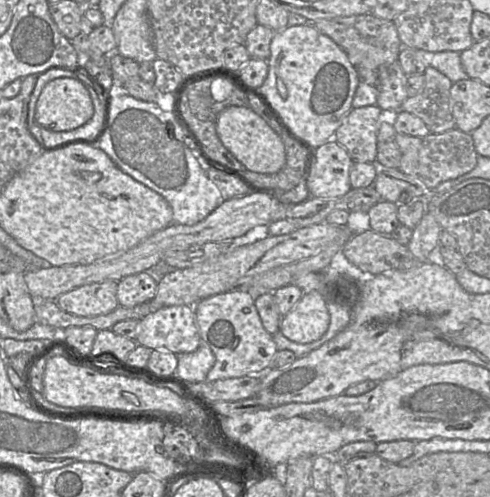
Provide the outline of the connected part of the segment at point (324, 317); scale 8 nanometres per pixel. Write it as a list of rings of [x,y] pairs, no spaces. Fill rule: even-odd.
[[[313,290],[303,293],[295,306],[281,317],[279,331],[295,343],[307,344],[320,339],[329,324],[325,296]]]

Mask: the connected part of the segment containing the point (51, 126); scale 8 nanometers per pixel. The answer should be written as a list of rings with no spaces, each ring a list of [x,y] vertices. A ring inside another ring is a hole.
[[[57,78],[43,88],[35,110],[37,123],[50,131],[74,130],[87,123],[94,107],[86,87],[74,78]]]

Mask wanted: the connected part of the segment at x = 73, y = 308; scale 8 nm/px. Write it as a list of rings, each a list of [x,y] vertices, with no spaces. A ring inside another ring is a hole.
[[[108,280],[77,287],[60,295],[55,301],[60,309],[76,316],[99,316],[118,306],[118,281]]]

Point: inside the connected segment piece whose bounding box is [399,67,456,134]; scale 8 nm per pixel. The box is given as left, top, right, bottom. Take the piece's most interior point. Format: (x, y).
(432, 105)

